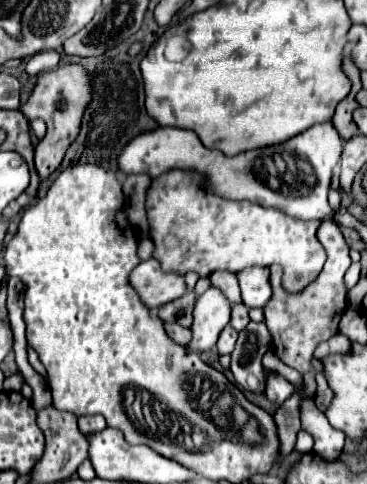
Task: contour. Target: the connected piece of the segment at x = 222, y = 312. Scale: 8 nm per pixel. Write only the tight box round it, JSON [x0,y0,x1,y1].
[186,288,230,352]

